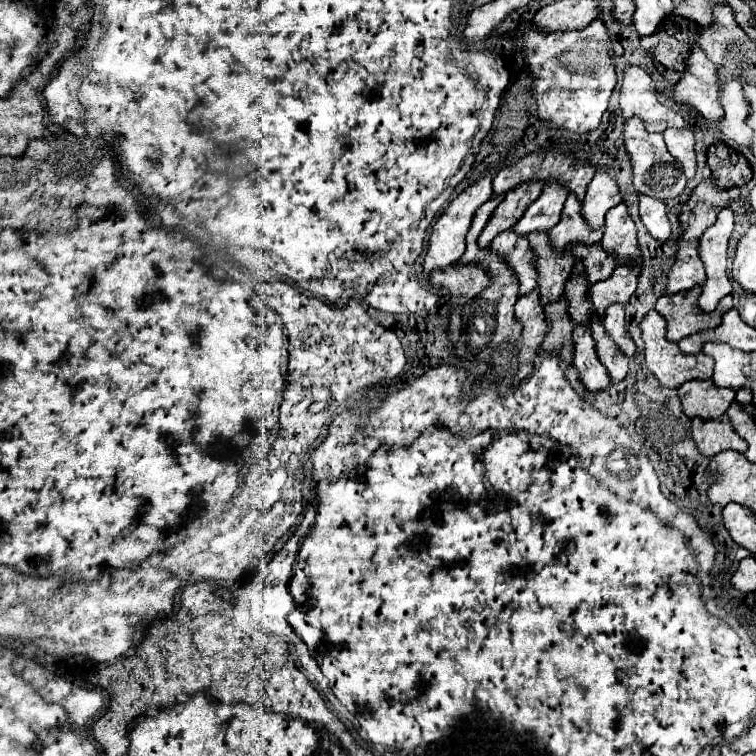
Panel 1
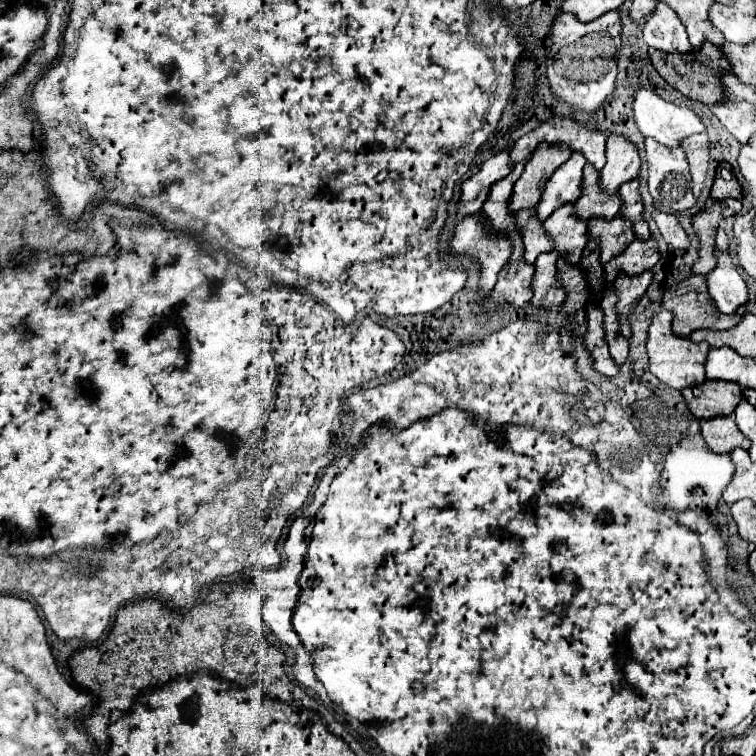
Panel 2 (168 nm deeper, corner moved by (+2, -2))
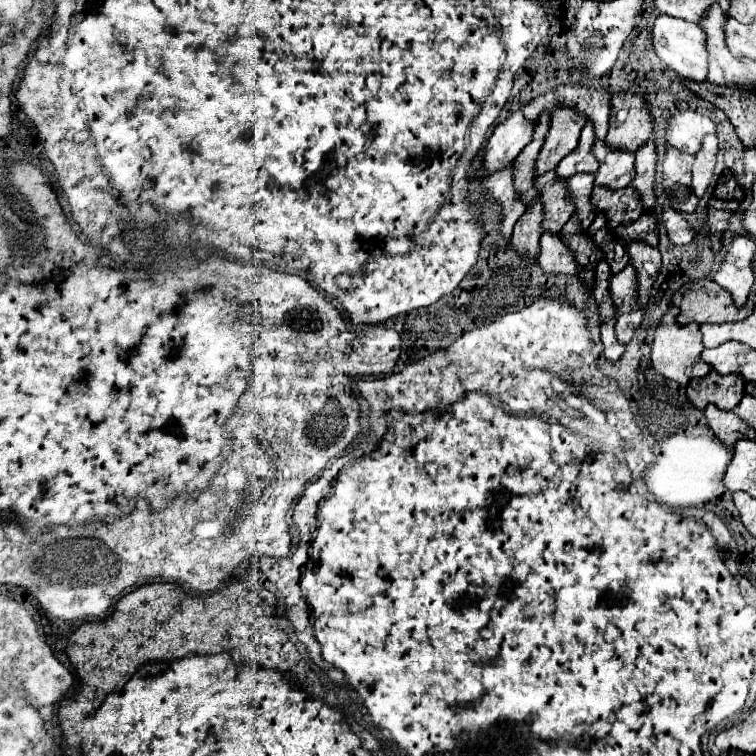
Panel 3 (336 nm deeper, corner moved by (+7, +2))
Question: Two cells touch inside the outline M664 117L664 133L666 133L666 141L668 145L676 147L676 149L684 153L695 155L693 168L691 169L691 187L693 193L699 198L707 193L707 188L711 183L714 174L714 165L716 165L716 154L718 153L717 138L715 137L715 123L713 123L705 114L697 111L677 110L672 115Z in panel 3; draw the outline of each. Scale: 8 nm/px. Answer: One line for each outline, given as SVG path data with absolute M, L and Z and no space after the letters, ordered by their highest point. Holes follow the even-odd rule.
M679 109L665 116L664 133L668 145L684 153L695 155L700 150L702 138L707 134L715 134L715 123L697 111Z
M707 134L702 138L700 150L695 153L695 161L691 169L691 187L693 193L699 198L707 193L716 165L718 153L717 138L715 134Z

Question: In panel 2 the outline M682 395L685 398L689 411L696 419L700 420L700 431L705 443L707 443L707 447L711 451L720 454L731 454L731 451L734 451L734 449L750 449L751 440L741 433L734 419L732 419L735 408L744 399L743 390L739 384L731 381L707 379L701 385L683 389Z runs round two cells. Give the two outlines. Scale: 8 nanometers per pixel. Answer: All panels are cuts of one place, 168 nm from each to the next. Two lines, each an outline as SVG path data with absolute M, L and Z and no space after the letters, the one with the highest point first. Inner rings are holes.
M711 379L701 385L683 389L682 395L687 408L698 420L732 416L737 405L744 399L739 384Z
M732 416L700 419L700 431L707 447L714 453L731 454L734 449L749 450L751 447L751 440L737 428Z

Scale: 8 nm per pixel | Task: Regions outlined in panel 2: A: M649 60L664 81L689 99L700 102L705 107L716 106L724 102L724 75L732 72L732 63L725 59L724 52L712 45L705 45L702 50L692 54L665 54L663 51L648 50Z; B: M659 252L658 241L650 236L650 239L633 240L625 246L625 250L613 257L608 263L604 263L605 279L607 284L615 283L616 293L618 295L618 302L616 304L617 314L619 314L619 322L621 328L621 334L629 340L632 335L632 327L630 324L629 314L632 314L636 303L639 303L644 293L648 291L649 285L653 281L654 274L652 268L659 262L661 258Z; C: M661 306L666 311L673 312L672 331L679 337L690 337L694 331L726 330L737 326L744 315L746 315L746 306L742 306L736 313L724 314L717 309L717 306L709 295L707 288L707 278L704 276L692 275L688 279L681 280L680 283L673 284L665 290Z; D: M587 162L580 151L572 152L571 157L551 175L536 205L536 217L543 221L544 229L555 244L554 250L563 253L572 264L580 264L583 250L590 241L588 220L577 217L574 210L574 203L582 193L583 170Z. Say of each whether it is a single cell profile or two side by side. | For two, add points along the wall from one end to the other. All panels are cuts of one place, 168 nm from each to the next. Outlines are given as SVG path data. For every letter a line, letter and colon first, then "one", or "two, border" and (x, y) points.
A: one
B: two, border (651, 270), (633, 274), (622, 270), (614, 282)
C: one
D: two, border (573, 204), (571, 202), (561, 204), (543, 221)

